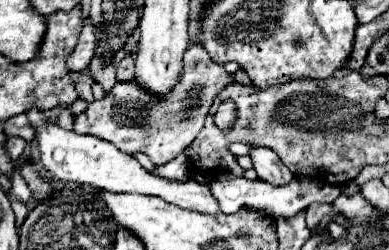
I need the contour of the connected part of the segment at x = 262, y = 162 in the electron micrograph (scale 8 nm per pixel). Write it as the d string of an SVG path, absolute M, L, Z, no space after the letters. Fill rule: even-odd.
M254 146L250 150L250 158L254 162L254 170L258 172L258 178L274 186L284 186L294 178L294 174L282 164L282 160L278 158L278 154L274 154L274 150Z

